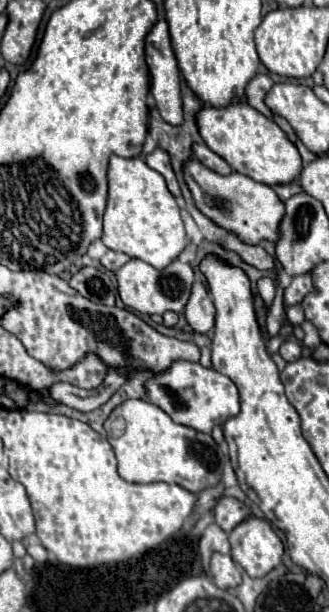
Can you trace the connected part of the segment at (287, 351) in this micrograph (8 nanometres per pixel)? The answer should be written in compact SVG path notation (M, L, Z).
M285 341L279 349L279 355L285 359L285 361L297 361L303 353L303 347L299 341Z

